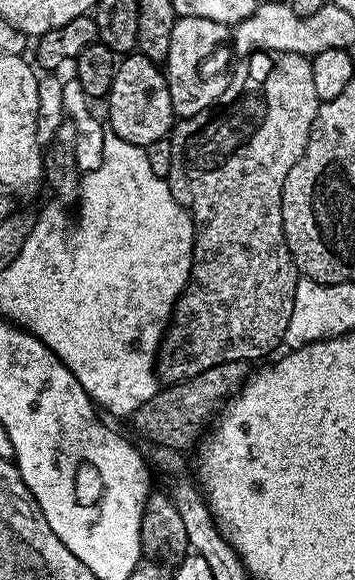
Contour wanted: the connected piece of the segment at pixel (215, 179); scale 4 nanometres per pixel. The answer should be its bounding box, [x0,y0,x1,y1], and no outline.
[155,51,321,386]

